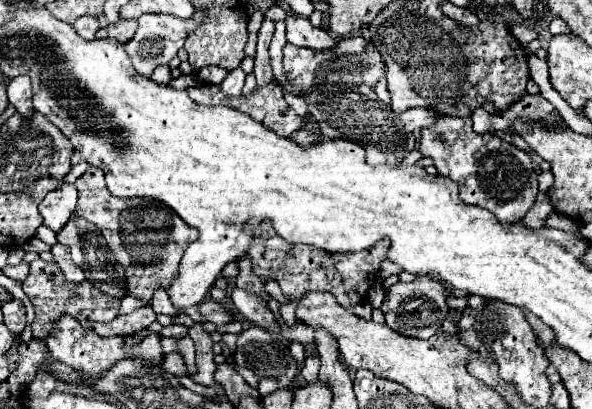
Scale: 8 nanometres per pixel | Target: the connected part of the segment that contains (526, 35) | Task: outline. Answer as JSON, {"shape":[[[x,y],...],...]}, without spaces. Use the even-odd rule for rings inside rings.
{"shape":[[[514,24],[511,27],[511,33],[520,41],[520,43],[528,44],[532,40],[538,38],[538,33],[535,30],[527,28],[525,25]]]}

